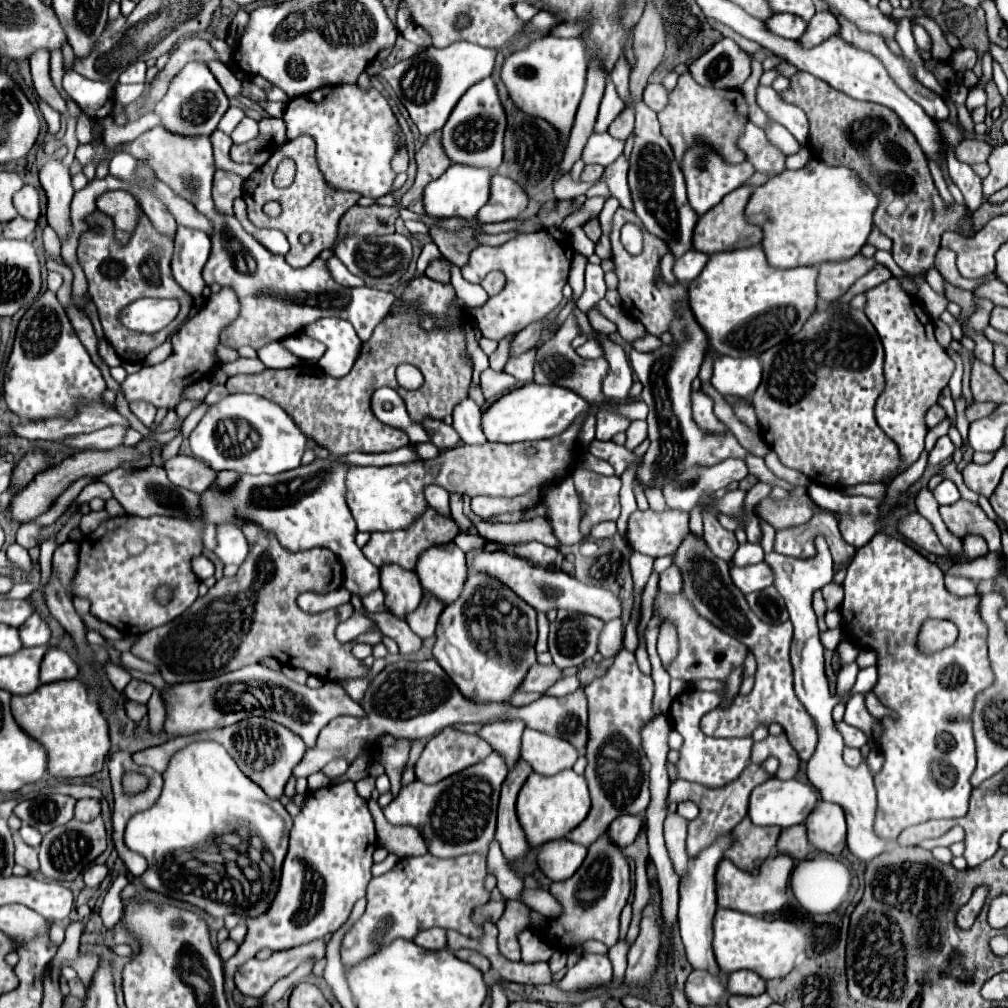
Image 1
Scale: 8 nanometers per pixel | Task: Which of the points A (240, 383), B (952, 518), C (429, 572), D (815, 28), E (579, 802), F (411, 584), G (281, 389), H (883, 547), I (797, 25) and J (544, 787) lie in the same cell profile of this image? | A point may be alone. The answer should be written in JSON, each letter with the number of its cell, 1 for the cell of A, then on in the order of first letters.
{"A":1,"B":2,"C":3,"D":4,"E":5,"F":6,"G":1,"H":7,"I":8,"J":5}

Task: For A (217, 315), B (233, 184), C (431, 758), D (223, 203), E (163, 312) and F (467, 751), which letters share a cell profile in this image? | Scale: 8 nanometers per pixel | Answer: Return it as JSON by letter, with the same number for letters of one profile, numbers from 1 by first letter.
{"A":1,"B":2,"C":3,"D":2,"E":4,"F":3}

